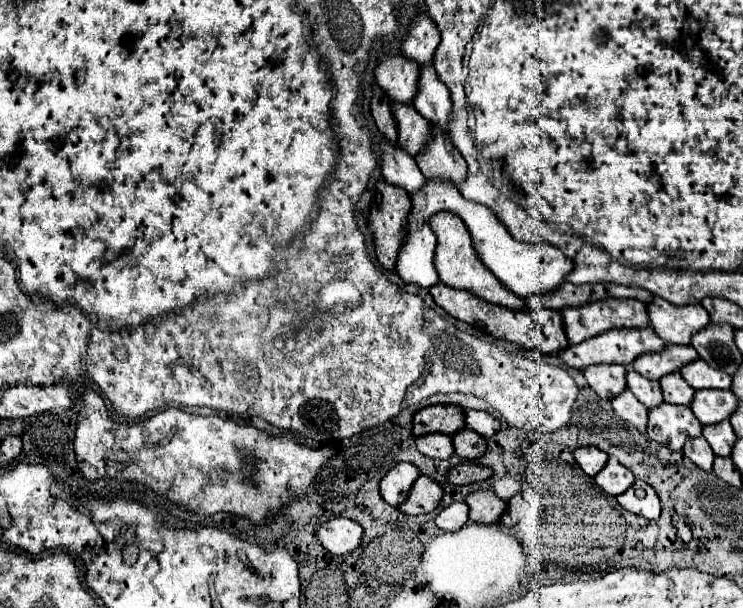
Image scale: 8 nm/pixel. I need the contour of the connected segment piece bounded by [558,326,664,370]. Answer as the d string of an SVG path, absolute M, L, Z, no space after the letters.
M646 326L646 328L618 328L618 332L604 332L602 336L594 336L594 340L584 340L578 346L568 346L566 350L558 352L558 356L572 368L586 368L590 364L632 364L634 358L638 358L644 352L660 352L664 348L664 342L656 336L656 332Z

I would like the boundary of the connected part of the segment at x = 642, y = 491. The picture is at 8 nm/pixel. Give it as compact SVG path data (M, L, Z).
M636 480L624 494L618 496L618 502L628 512L644 516L648 520L658 520L660 516L660 498L644 480Z

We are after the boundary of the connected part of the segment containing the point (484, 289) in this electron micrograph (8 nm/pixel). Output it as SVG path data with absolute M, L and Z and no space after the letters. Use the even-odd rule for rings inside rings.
M436 212L430 218L430 226L438 238L438 246L436 246L436 256L434 256L434 264L438 270L438 278L440 282L452 286L452 288L460 288L460 290L468 290L472 294L476 294L478 298L498 304L498 306L506 306L512 310L522 310L526 308L524 300L518 298L516 294L512 294L510 290L506 290L492 272L488 272L488 268L480 262L480 258L476 256L474 248L472 248L472 238L468 228L464 226L464 222L450 212Z

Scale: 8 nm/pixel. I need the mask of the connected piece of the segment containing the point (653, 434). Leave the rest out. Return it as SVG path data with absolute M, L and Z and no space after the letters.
M662 402L658 408L648 410L648 436L678 452L688 438L702 436L702 424L690 406Z

